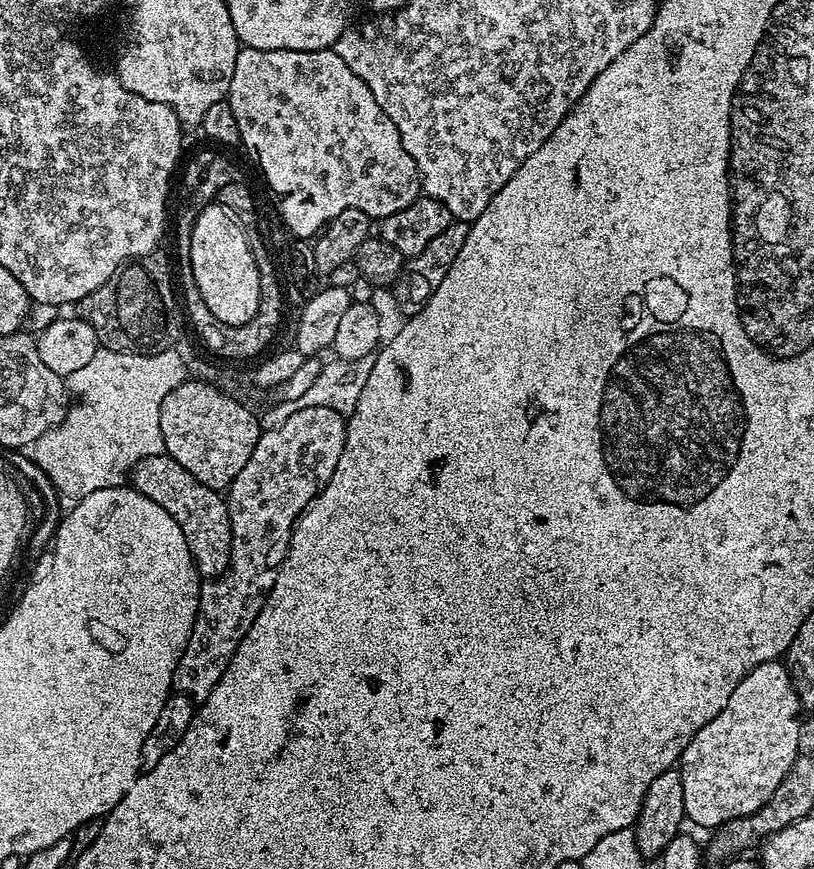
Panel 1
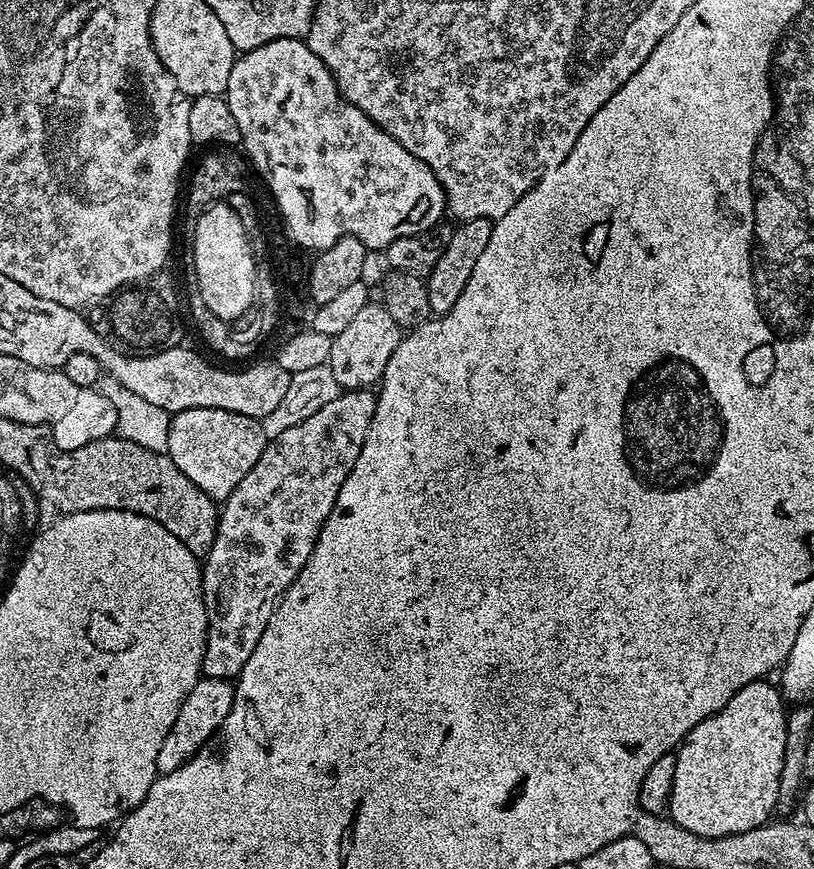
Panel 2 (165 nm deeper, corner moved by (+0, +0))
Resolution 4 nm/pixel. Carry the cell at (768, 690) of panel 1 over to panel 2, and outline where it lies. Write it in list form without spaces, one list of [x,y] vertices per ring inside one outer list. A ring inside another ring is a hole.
[[[762,679],[742,686],[722,710],[698,722],[684,737],[675,753],[674,786],[667,811],[672,823],[682,830],[704,840],[717,840],[769,823],[771,816],[768,815],[773,815],[778,798],[778,774],[782,774],[782,754],[788,737],[788,712],[781,689],[775,683],[768,683],[772,682]]]

